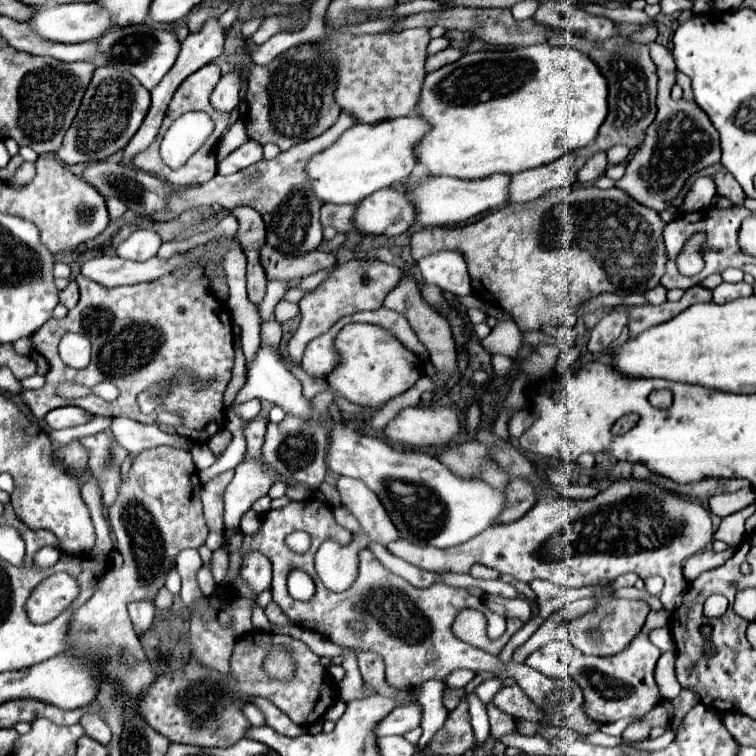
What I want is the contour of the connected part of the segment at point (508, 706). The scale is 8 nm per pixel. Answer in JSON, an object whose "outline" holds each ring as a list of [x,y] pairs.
{"outline":[[[518,686],[505,687],[493,697],[493,705],[503,709],[512,717],[525,717],[531,721],[541,721],[543,713],[537,705],[531,705],[529,699],[523,695]]]}

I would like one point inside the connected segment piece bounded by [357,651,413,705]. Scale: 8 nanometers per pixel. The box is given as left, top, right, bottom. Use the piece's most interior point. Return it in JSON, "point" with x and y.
{"point":[372,669]}

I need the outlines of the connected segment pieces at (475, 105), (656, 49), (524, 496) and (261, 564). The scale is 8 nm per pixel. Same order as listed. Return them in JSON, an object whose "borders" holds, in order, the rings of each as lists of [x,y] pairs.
{"borders":[[[[531,45],[511,51],[479,51],[429,73],[415,113],[431,125],[429,133],[417,143],[417,163],[427,175],[447,175],[465,181],[497,173],[515,175],[595,141],[597,129],[607,117],[607,81],[587,55],[571,47]]],[[[655,41],[649,43],[649,49],[651,49],[653,61],[657,63],[657,73],[659,73],[657,117],[653,125],[649,125],[645,133],[645,141],[635,151],[633,159],[627,163],[627,171],[617,181],[617,187],[629,193],[641,205],[647,205],[655,211],[663,211],[667,205],[671,205],[671,199],[681,191],[689,175],[719,163],[721,141],[707,113],[699,109],[695,101],[671,99],[671,90],[676,83],[676,65],[669,49]]],[[[511,479],[505,489],[505,505],[503,505],[501,517],[497,517],[495,525],[513,523],[513,521],[521,519],[533,505],[535,505],[533,485],[523,479]]],[[[257,551],[247,553],[241,567],[241,579],[255,595],[271,589],[271,563],[267,561],[267,557]]]]}

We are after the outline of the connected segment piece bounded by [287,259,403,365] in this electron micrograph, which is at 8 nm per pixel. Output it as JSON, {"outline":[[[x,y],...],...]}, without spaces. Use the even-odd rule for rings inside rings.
{"outline":[[[363,259],[363,261],[349,261],[343,265],[337,265],[329,277],[311,293],[307,293],[301,301],[301,325],[293,333],[293,337],[287,343],[287,351],[289,351],[289,361],[299,365],[303,359],[303,351],[305,345],[323,335],[337,319],[345,317],[345,315],[353,315],[357,311],[373,311],[379,309],[383,305],[383,299],[387,297],[387,293],[401,281],[403,271],[395,265],[377,261],[377,259]]]}

